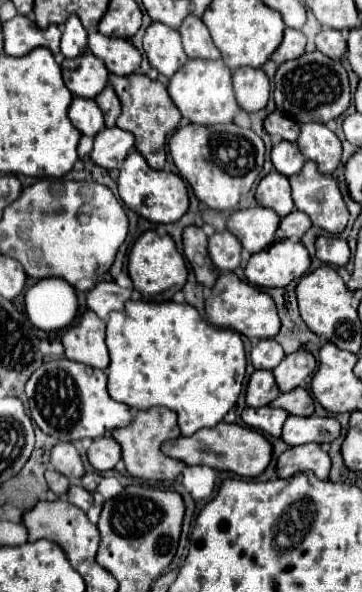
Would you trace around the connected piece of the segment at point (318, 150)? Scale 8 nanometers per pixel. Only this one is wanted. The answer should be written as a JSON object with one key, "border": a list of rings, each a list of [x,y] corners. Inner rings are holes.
{"border":[[[303,123],[297,147],[317,163],[317,171],[323,175],[331,175],[341,163],[341,141],[323,123]]]}

